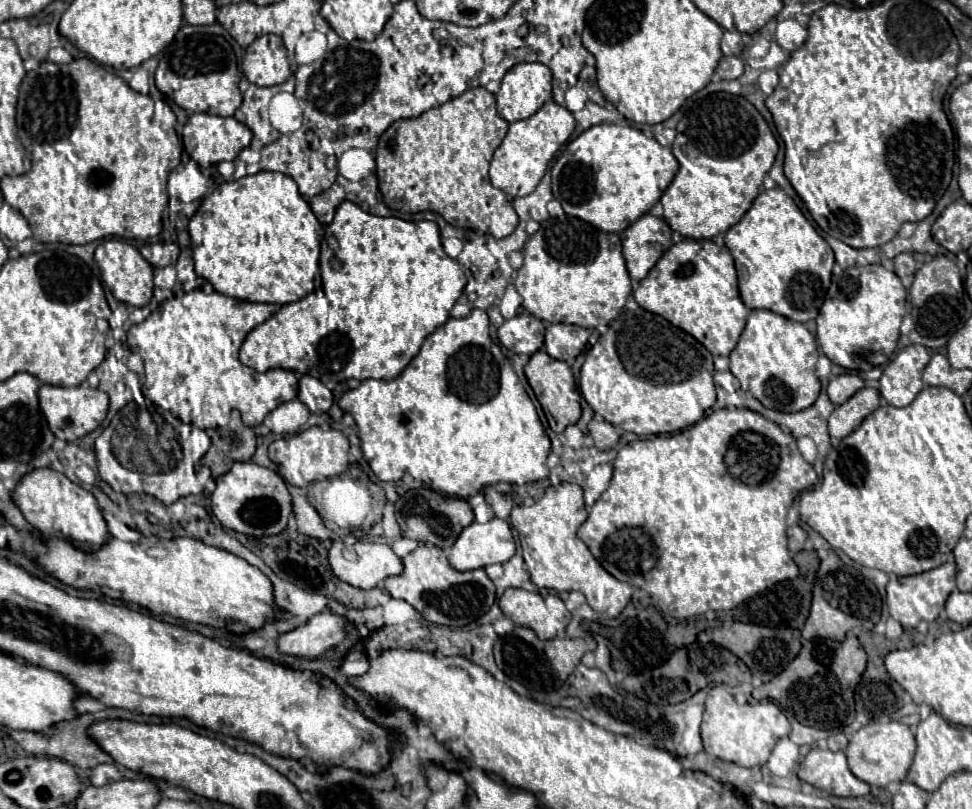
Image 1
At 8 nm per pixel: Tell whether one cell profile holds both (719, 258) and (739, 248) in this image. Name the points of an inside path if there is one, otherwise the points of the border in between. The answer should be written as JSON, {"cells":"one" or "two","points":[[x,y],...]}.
{"cells":"two","points":[[725,246],[735,261],[740,297],[744,305],[751,310]]}

